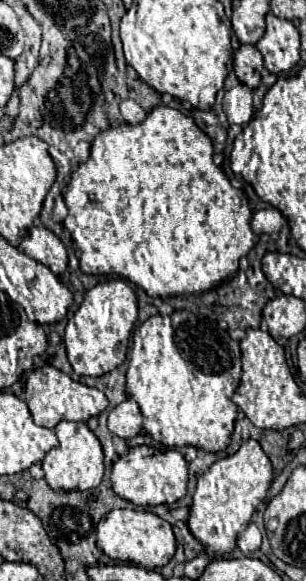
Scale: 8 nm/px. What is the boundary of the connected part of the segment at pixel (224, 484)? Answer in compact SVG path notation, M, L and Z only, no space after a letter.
M256 440L244 442L236 454L214 462L208 472L198 478L188 528L202 544L206 544L206 552L226 554L236 548L240 532L246 530L256 506L266 498L272 478L272 464Z

